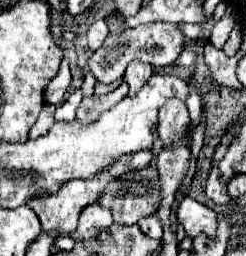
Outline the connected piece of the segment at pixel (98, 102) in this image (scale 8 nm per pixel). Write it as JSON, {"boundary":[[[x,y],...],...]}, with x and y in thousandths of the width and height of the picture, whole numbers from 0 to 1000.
{"boundary":[[[496,320],[463,359],[423,367],[423,375],[358,375],[325,398],[317,430],[309,430],[309,461],[333,477],[382,477],[423,430],[455,422],[463,406],[480,406],[504,375],[520,367],[520,328]]]}

